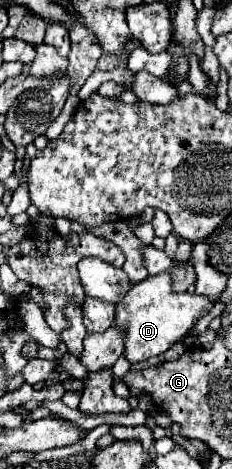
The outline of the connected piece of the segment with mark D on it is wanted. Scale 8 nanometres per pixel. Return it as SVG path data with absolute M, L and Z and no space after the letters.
M162 271L146 277L144 281L132 285L132 289L116 303L116 325L126 329L124 355L130 363L146 361L150 357L162 355L174 343L182 341L196 325L196 321L208 315L214 307L214 301L200 297L198 293L174 293L172 291L172 273Z

